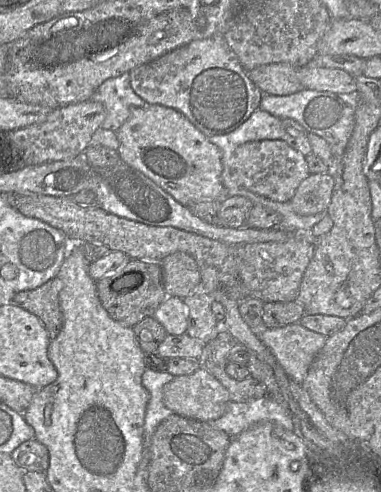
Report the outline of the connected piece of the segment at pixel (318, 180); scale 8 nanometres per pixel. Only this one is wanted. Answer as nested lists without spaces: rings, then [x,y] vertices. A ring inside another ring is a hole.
[[[329,173],[310,174],[298,186],[291,205],[302,216],[325,212],[331,202],[334,177]]]

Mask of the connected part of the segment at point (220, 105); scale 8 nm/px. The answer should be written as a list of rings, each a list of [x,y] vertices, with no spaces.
[[[222,34],[194,40],[129,72],[134,92],[149,105],[162,105],[181,112],[207,137],[229,133],[243,124],[260,107],[263,92],[249,79],[237,55]]]

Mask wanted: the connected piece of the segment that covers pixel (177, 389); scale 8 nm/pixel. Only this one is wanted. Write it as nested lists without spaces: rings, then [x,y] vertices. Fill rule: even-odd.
[[[205,368],[190,375],[176,376],[165,384],[163,401],[173,414],[200,422],[210,422],[224,415],[231,401],[228,390]]]

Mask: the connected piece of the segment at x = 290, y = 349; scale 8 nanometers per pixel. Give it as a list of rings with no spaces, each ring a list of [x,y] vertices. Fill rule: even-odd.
[[[300,323],[267,328],[260,339],[273,353],[290,379],[302,384],[310,365],[324,347],[327,337]]]

